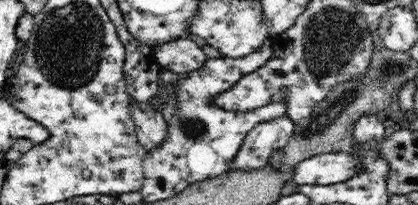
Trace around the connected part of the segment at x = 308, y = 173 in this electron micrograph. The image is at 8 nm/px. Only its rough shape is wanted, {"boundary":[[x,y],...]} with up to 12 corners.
{"boundary":[[345,152],[317,155],[294,168],[307,187],[341,183],[357,173]]}

